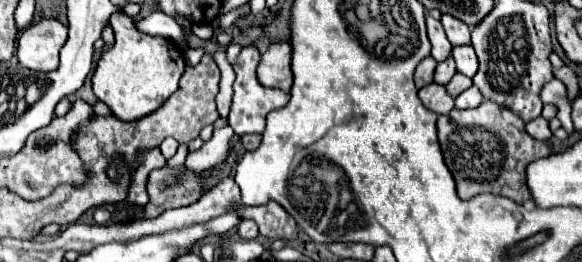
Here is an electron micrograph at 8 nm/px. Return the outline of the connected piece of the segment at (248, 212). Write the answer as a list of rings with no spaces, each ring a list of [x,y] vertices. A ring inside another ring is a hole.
[[[275,201],[261,207],[241,207],[239,213],[243,219],[253,219],[259,225],[259,235],[263,237],[285,241],[297,237],[297,223]]]

